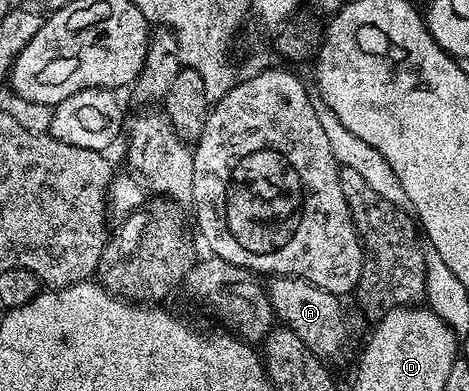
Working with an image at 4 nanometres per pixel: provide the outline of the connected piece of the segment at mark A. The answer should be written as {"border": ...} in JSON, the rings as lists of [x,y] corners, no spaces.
{"border":[[[294,275],[273,276],[268,283],[268,294],[275,316],[289,331],[296,333],[304,345],[308,345],[313,355],[323,361],[331,361],[341,353],[346,343],[346,315],[338,304],[341,303],[339,296]]]}

